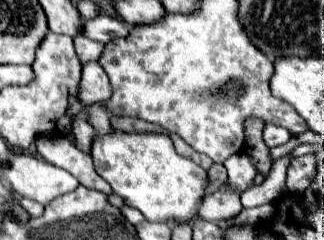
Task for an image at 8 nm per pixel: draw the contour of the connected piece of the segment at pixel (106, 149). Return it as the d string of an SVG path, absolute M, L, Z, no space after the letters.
M110 130L104 136L94 136L92 140L92 160L96 172L112 186L114 194L122 196L128 206L138 208L150 222L166 222L174 218L176 222L186 222L196 214L196 206L206 188L206 170L202 170L192 160L180 156L168 134L160 132L120 132Z

